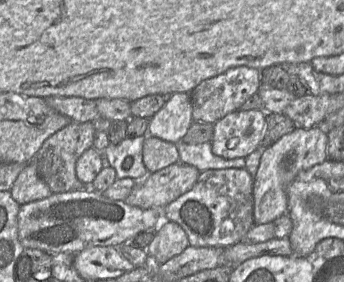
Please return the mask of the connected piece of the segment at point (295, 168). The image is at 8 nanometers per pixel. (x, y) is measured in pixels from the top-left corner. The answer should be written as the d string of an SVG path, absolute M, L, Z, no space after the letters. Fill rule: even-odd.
M318 125L311 128L296 127L274 144L267 147L253 177L254 223L273 222L288 211L287 187L300 171L327 160L328 137Z

